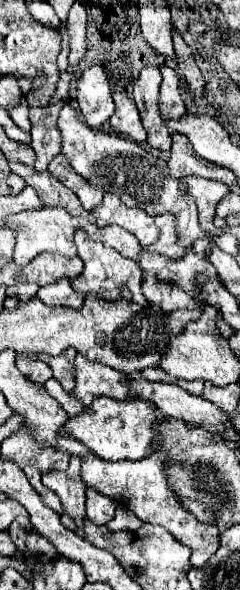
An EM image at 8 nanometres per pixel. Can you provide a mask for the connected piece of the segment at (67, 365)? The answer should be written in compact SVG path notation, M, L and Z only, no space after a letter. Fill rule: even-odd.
M68 348L66 352L58 354L58 356L44 356L40 360L44 360L52 372L54 372L54 378L62 384L62 388L66 392L74 390L74 358L76 358L78 352L74 352L74 348Z

